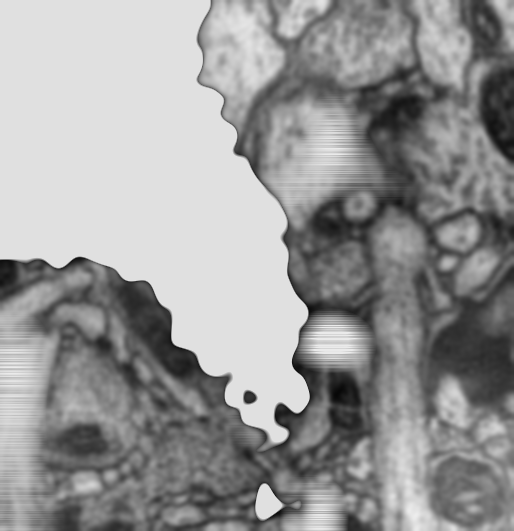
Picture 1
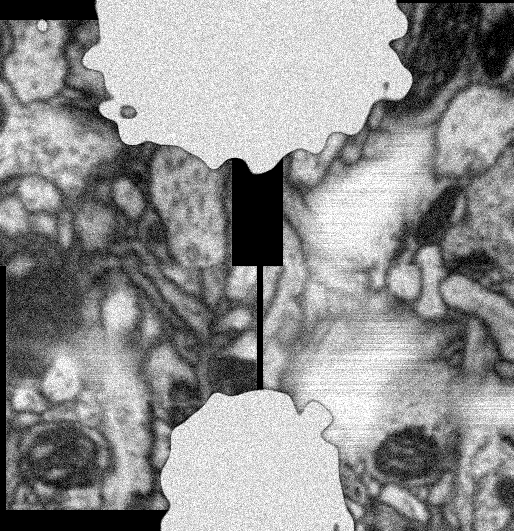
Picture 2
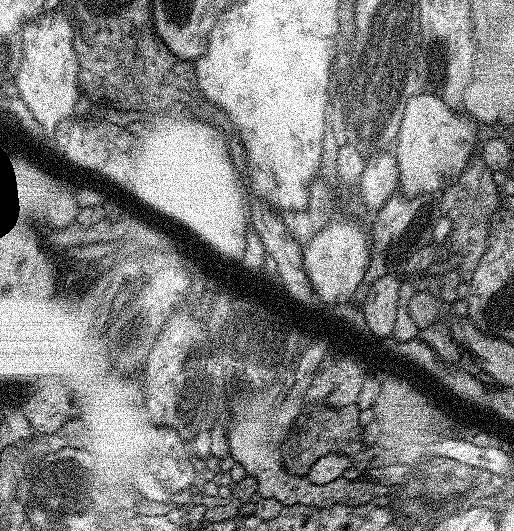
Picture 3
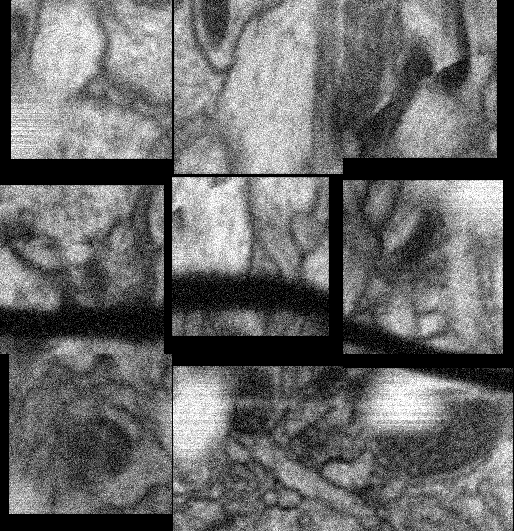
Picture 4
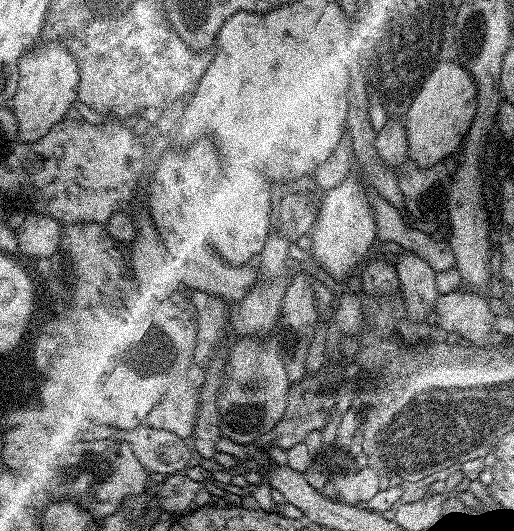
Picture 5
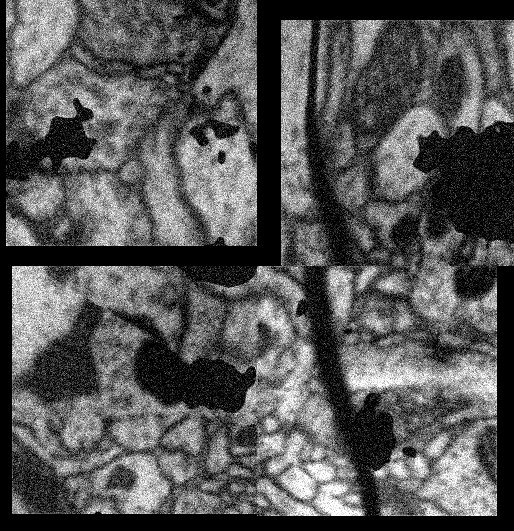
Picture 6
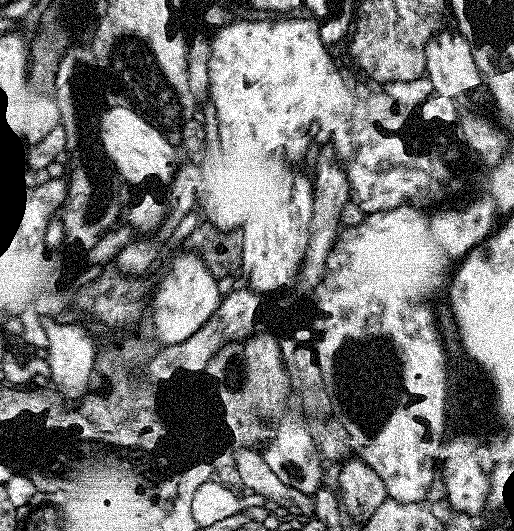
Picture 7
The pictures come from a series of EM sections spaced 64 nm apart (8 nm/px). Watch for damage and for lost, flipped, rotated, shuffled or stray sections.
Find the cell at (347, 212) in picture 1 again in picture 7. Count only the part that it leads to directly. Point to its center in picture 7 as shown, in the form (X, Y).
(350, 215)

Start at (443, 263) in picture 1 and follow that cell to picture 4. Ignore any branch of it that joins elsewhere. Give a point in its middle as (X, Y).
(77, 274)

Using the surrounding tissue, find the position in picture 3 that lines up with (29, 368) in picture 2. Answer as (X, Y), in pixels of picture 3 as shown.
(18, 390)

